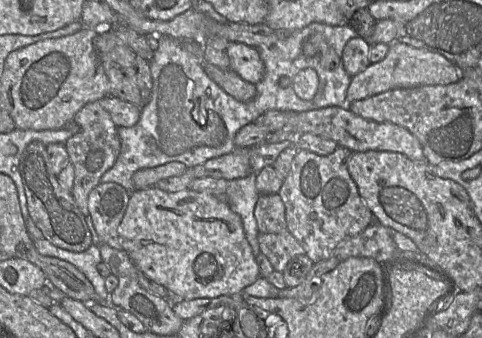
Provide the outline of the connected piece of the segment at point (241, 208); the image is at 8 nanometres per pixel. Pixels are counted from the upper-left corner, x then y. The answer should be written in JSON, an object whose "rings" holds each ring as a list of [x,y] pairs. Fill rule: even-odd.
{"rings":[[[252,172],[244,178],[227,180],[226,189],[226,201],[232,211],[241,217],[246,238],[255,257],[261,252],[259,230],[254,217],[254,208],[260,195],[256,189],[256,175],[257,173]]]}

